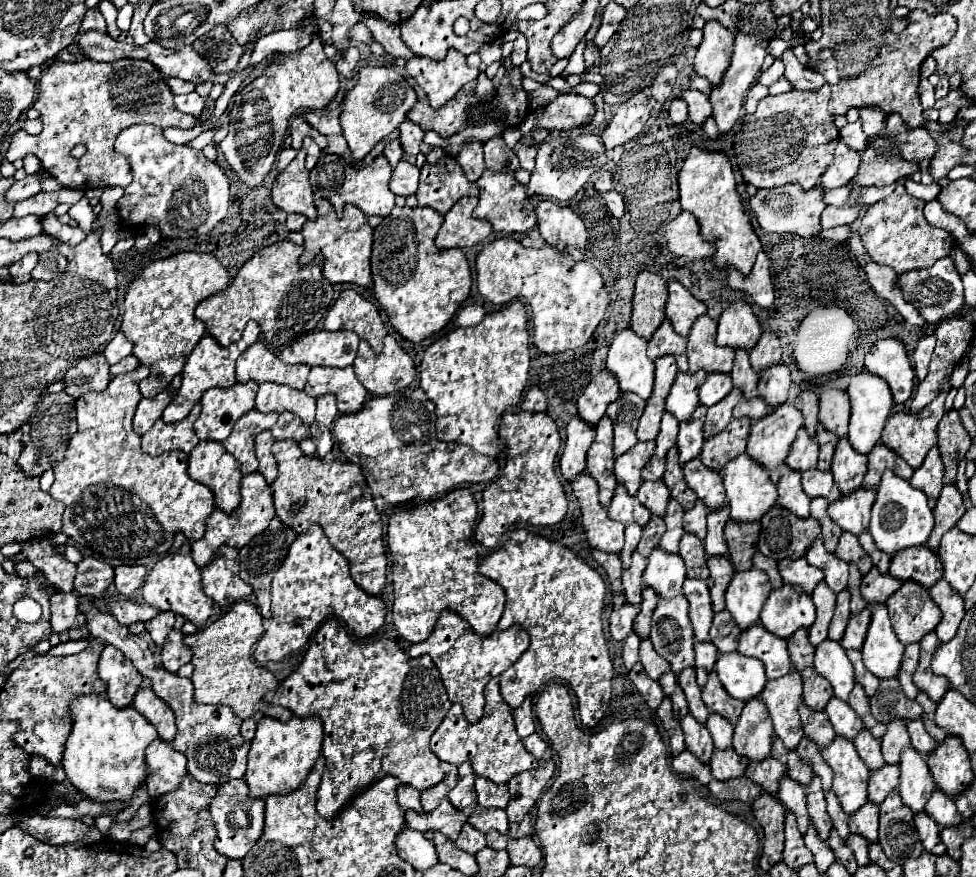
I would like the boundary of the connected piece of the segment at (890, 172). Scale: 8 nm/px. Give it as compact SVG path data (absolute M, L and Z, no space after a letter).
M879 139L877 143L871 143L865 151L861 151L861 167L851 187L853 185L885 187L905 175L913 175L917 169L919 163L901 159L891 141Z

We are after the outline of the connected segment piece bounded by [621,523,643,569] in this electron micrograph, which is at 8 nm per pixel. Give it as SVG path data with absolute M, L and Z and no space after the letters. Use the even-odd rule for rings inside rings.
M635 523L625 527L625 547L621 551L621 561L623 561L625 569L631 565L631 555L633 555L633 551L637 549L637 545L641 541L641 533L643 533L643 529L637 527Z

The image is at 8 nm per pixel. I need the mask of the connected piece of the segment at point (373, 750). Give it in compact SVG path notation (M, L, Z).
M329 619L313 635L303 663L289 675L273 697L275 705L287 707L297 717L319 717L323 723L323 757L325 773L317 791L317 811L323 819L339 815L357 795L375 781L393 775L403 785L425 791L443 779L439 759L429 751L429 739L445 719L451 701L447 699L439 671L429 655L419 659L409 657L391 639L359 641L353 639L339 621Z

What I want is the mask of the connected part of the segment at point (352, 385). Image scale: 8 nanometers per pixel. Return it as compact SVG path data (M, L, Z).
M311 367L305 391L311 397L321 397L321 395L335 395L337 397L337 409L339 413L357 413L361 411L367 391L365 387L357 381L353 367L347 369L331 369L331 367Z

